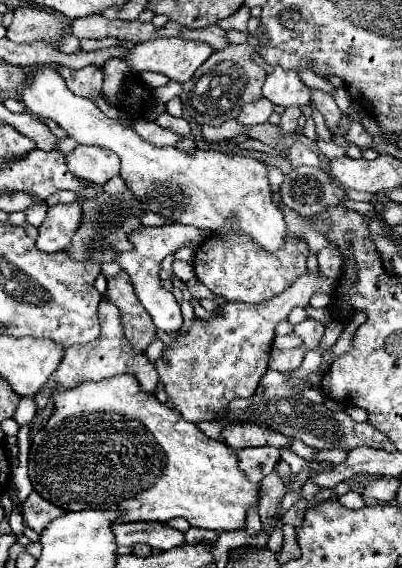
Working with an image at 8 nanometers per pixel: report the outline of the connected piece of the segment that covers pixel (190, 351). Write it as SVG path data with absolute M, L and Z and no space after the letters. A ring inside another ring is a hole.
M319 270L315 274L307 272L305 276L297 278L293 286L271 300L261 304L227 302L219 308L221 316L215 320L209 320L207 324L193 322L189 334L177 338L177 346L167 348L163 358L155 364L169 396L167 406L177 410L185 420L197 424L223 416L231 400L253 396L261 376L267 370L277 322L287 318L295 306L305 308L313 294L331 296L335 288L337 282L333 278L323 276Z

